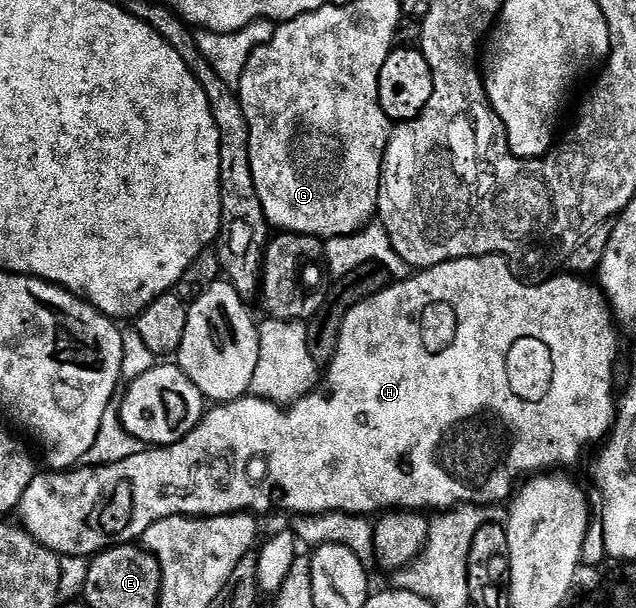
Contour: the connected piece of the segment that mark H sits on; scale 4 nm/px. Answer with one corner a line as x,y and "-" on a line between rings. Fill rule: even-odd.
490,254
430,266
428,270
412,273
410,278
396,281
381,293
374,294
372,298
358,302
347,313
339,333
335,355
325,366
327,375
324,378
322,375
315,389
305,397
290,403
286,408
278,402
270,402
268,398
254,396
215,404
204,413
203,419
193,428
193,432
189,432
171,446
143,448
139,454
108,466
79,466
62,472
36,473
29,488
25,488
23,499
19,501
18,521
24,530
28,530
41,545
52,550
54,554
90,559
111,546
131,544
142,539
144,532
153,524
157,524
157,520
165,520
178,514
212,518
222,514
254,512
262,516
270,510
292,510
292,515
295,516
337,513
372,516
371,514
397,510
439,512
460,504
506,503
516,493
517,483
524,476
535,476
559,466
571,466
578,460
583,446
591,446
594,442
602,443
611,433
617,409
615,361
619,358
620,330
615,315
611,313
607,297
594,281
586,282
585,279
574,278
571,274
559,274
540,286
526,286
514,272
516,273
512,263
506,258
-
419,461
424,462
423,470
419,470
-
439,474
452,486
448,498
431,498
431,489
438,484

